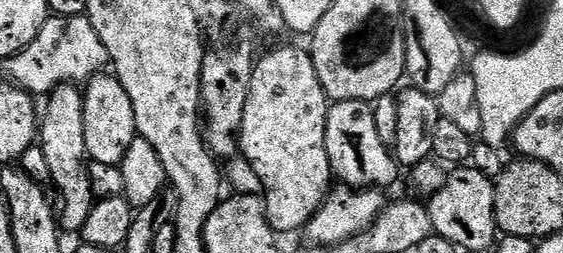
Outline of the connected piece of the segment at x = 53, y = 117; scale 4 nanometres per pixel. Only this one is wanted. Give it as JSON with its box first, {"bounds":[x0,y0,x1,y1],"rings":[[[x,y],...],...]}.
{"bounds":[39,83,95,232],"rings":[[[64,83],[61,87],[55,87],[47,95],[49,104],[43,107],[43,114],[39,119],[39,146],[46,157],[50,170],[52,186],[61,190],[61,207],[59,203],[59,227],[62,232],[80,232],[84,222],[87,221],[95,204],[92,189],[89,186],[89,169],[87,166],[87,152],[85,150],[85,97],[80,86],[72,83]]]}

